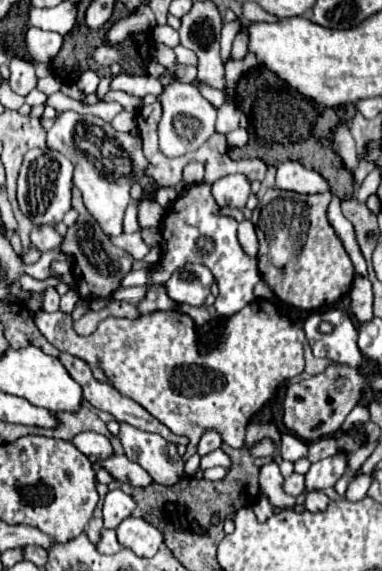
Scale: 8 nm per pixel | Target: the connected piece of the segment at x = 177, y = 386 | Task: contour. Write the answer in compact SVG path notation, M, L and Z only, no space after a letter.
M256 299L246 305L242 311L229 317L224 328L220 345L208 355L200 355L196 349L196 331L194 323L188 315L180 311L158 311L152 315L142 315L138 319L104 319L94 335L80 337L72 329L72 317L64 311L36 313L36 327L40 333L56 345L60 351L70 353L74 357L84 359L90 367L100 367L108 379L114 381L114 387L140 403L150 415L154 415L160 423L164 423L172 433L186 435L189 444L184 461L197 452L200 435L206 429L214 429L222 435L224 443L232 448L245 447L246 425L250 417L262 409L262 405L270 399L274 389L286 379L296 377L304 371L304 331L300 323L290 321L276 303L268 299Z

